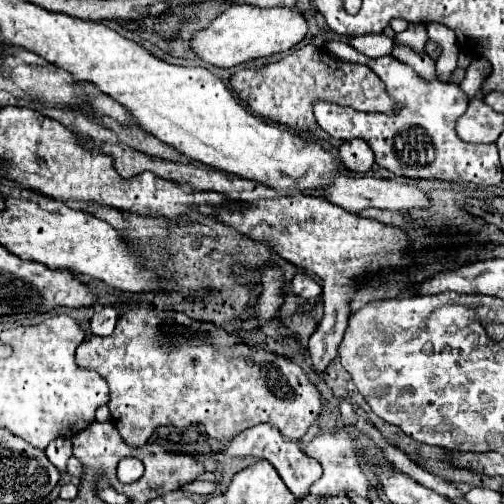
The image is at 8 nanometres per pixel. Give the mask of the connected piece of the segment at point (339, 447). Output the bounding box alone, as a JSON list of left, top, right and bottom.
[306,431,372,499]

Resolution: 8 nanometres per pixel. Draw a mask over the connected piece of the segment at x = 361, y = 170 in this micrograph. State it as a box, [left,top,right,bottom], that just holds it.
[340,139,374,175]

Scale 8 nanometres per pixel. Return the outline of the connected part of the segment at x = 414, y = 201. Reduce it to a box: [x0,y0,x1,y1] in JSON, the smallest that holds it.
[324,177,430,213]

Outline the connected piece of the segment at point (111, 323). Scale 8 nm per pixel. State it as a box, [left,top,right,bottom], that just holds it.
[90,307,118,337]

